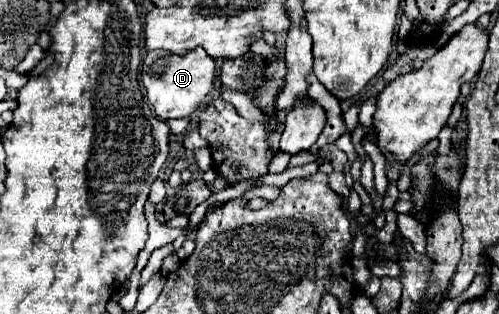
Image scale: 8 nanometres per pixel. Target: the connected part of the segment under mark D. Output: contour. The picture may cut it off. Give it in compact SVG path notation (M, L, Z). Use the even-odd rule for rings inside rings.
M199 48L187 52L185 56L175 56L165 50L153 50L147 52L147 56L141 62L141 82L147 90L151 106L155 108L155 114L161 120L187 118L201 108L201 104L207 100L209 92L213 90L215 70L217 70L215 60Z

